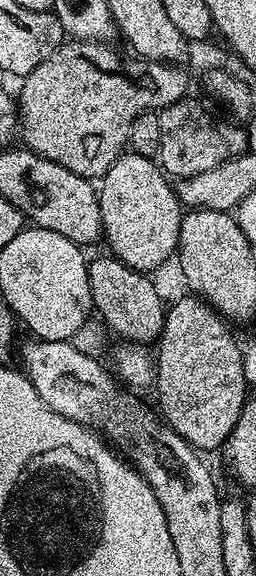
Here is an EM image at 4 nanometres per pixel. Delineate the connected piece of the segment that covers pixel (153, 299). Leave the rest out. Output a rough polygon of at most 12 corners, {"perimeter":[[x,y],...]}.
{"perimeter":[[90,258],[93,310],[133,345],[156,344],[167,303],[143,271]]}

